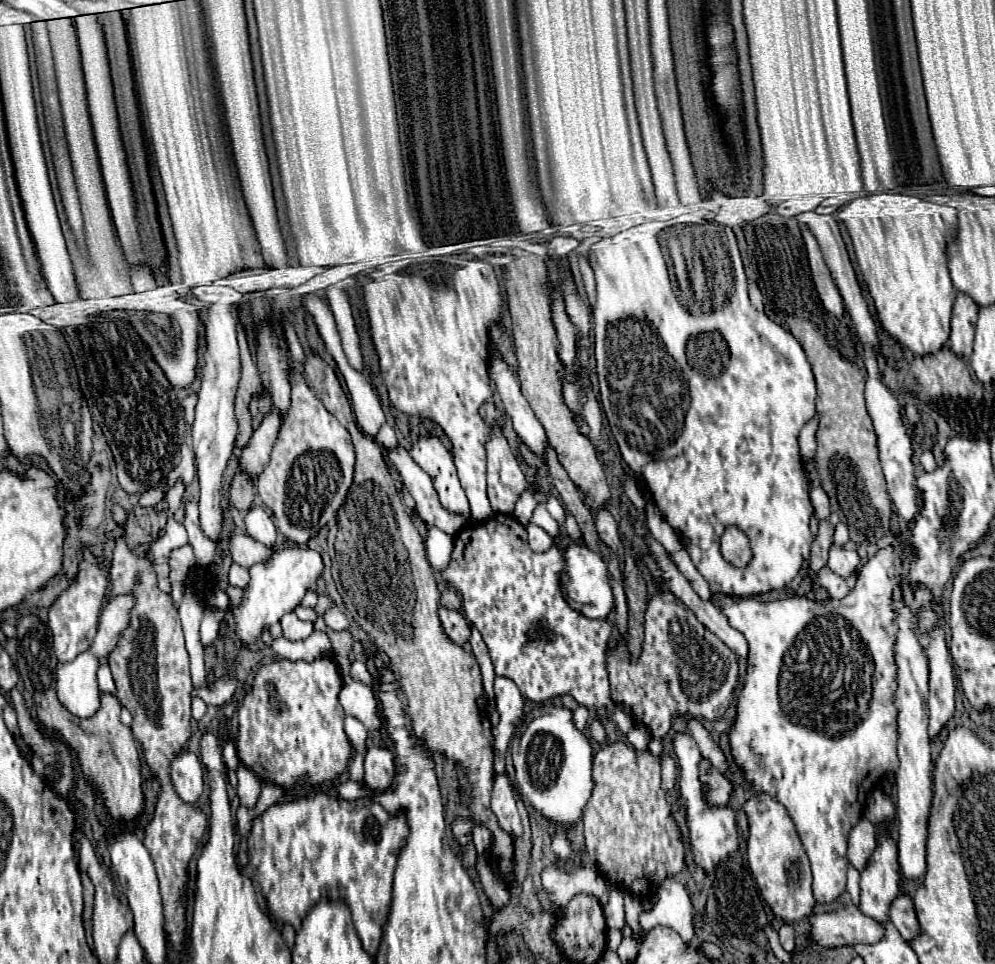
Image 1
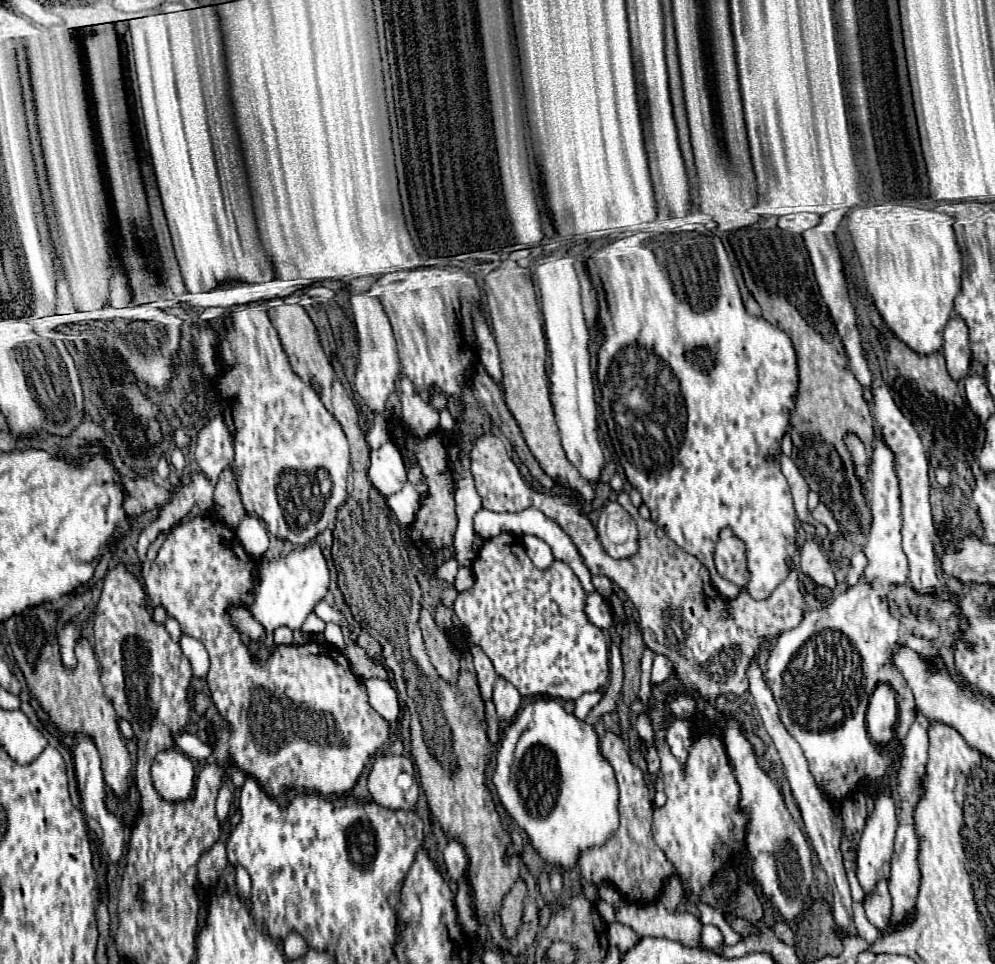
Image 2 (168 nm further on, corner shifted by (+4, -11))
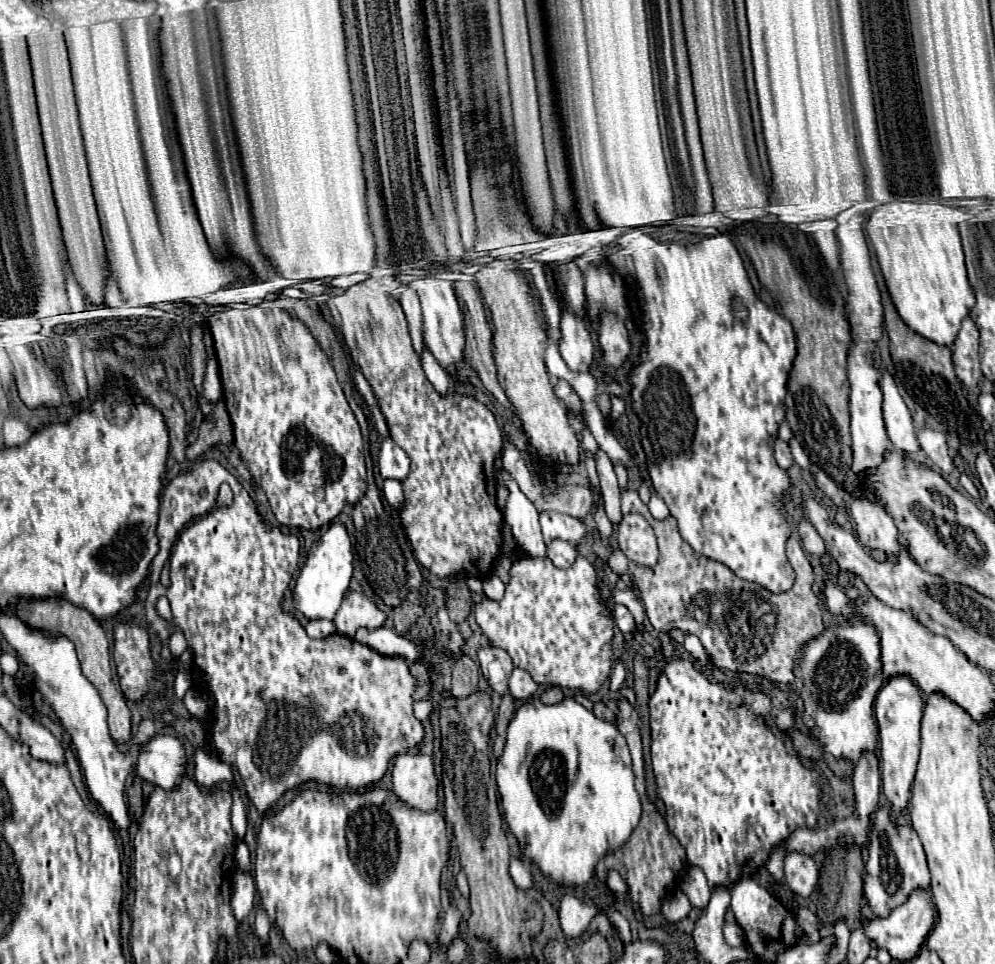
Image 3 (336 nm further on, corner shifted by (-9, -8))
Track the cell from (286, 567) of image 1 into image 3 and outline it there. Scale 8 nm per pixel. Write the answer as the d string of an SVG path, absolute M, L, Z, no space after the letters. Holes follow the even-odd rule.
M334 522L328 532L310 548L306 564L302 564L296 584L294 584L294 612L306 620L332 620L340 608L344 594L352 578L352 544L346 528L340 522Z

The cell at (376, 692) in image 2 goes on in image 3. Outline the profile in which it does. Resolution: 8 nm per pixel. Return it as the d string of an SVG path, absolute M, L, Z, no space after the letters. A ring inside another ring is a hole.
M424 698L424 700L420 700L420 702L414 702L414 716L416 716L418 720L424 722L430 712L432 712L432 708L430 708L430 700L428 700L428 698Z

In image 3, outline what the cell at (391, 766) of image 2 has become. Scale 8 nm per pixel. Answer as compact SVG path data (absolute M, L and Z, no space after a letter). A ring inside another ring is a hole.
M398 754L392 768L392 792L410 808L432 812L438 804L438 780L426 754Z

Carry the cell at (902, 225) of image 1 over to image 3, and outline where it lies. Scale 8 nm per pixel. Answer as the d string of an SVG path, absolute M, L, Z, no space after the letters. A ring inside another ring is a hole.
M894 200L876 206L866 222L866 232L876 250L888 292L902 320L930 342L952 348L960 322L974 306L974 292L966 276L958 222L970 218L938 202Z

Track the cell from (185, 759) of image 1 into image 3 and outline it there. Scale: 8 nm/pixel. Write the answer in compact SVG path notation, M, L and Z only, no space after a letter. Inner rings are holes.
M156 734L140 750L136 774L164 790L178 788L186 776L186 770L186 750L174 734Z

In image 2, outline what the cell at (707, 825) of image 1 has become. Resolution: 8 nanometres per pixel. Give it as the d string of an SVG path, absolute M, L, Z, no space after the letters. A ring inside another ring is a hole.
M673 721L669 725L669 731L667 731L667 743L671 747L671 753L681 761L685 763L687 759L687 749L693 741L693 725L689 721Z

